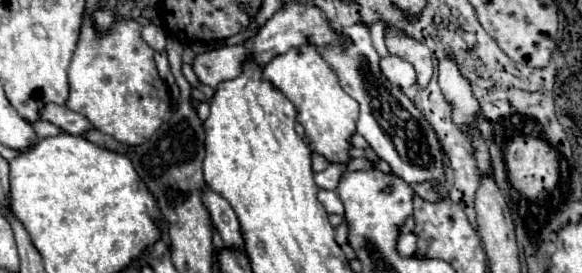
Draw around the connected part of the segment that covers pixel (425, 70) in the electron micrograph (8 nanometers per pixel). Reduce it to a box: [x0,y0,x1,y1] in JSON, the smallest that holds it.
[385,27,433,87]

